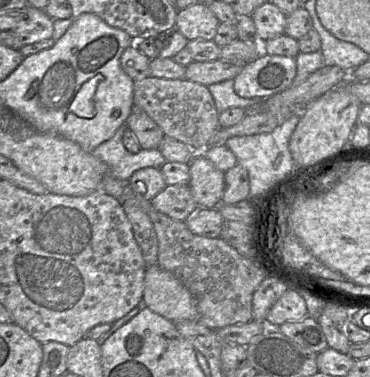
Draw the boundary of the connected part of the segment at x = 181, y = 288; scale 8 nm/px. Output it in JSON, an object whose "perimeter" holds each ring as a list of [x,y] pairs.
{"perimeter":[[[158,264],[146,269],[142,303],[172,322],[198,320],[192,294],[177,277]]]}

